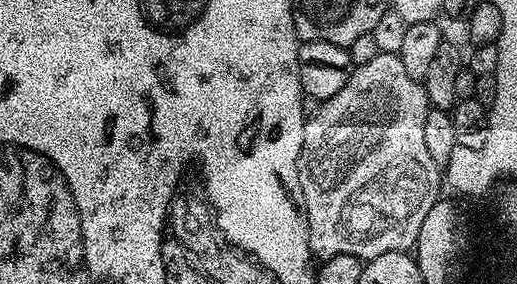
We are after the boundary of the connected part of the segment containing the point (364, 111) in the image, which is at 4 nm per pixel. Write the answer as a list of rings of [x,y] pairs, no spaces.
[[[377,54],[367,61],[367,65],[362,67],[353,67],[349,72],[347,85],[335,93],[335,97],[324,100],[317,112],[310,114],[305,120],[303,129],[303,145],[299,153],[299,185],[301,186],[301,201],[305,208],[307,225],[309,226],[309,249],[318,260],[324,261],[331,257],[340,255],[350,255],[362,261],[368,261],[379,257],[388,251],[405,251],[416,244],[419,237],[419,228],[427,218],[427,212],[431,205],[439,202],[437,195],[443,188],[442,172],[431,161],[427,153],[427,144],[423,138],[423,121],[427,121],[427,113],[431,110],[429,99],[425,96],[425,88],[420,82],[411,77],[407,77],[407,69],[403,69],[403,61],[397,55]]]

